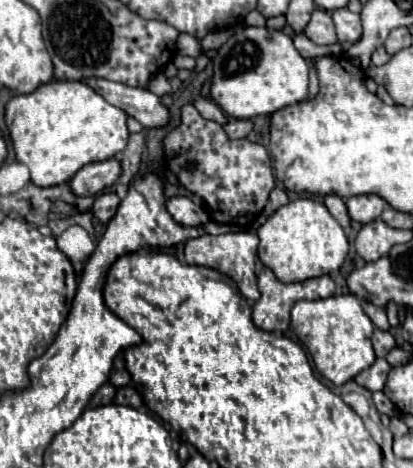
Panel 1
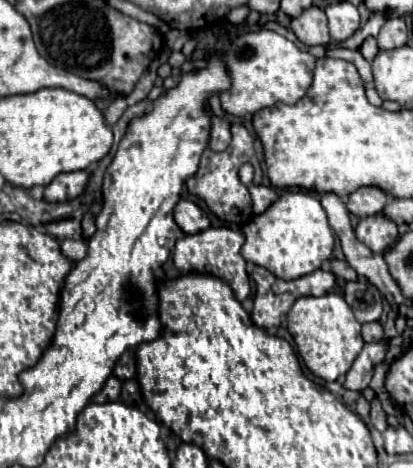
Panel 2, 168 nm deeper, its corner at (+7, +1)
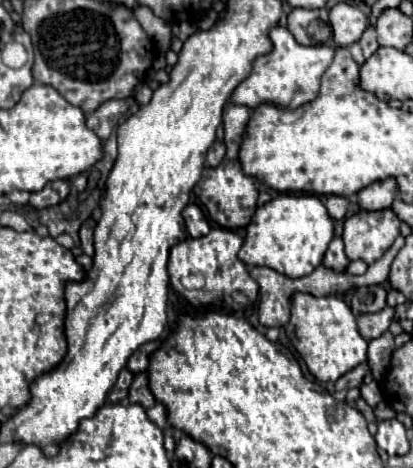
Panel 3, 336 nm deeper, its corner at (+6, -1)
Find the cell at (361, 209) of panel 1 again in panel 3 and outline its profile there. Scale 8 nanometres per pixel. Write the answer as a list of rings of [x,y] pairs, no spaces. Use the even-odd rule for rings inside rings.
[[[383,179],[383,181],[375,181],[369,187],[361,189],[357,193],[357,203],[365,211],[381,211],[381,209],[391,207],[395,195],[397,195],[395,179]]]

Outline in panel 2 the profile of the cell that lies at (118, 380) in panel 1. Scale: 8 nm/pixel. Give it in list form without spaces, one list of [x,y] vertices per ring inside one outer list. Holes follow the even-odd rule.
[[[122,355],[120,357],[120,361],[116,363],[116,367],[114,367],[114,375],[118,377],[118,379],[132,379],[134,375],[136,375],[136,361],[134,361],[134,357],[130,357],[130,355]]]

